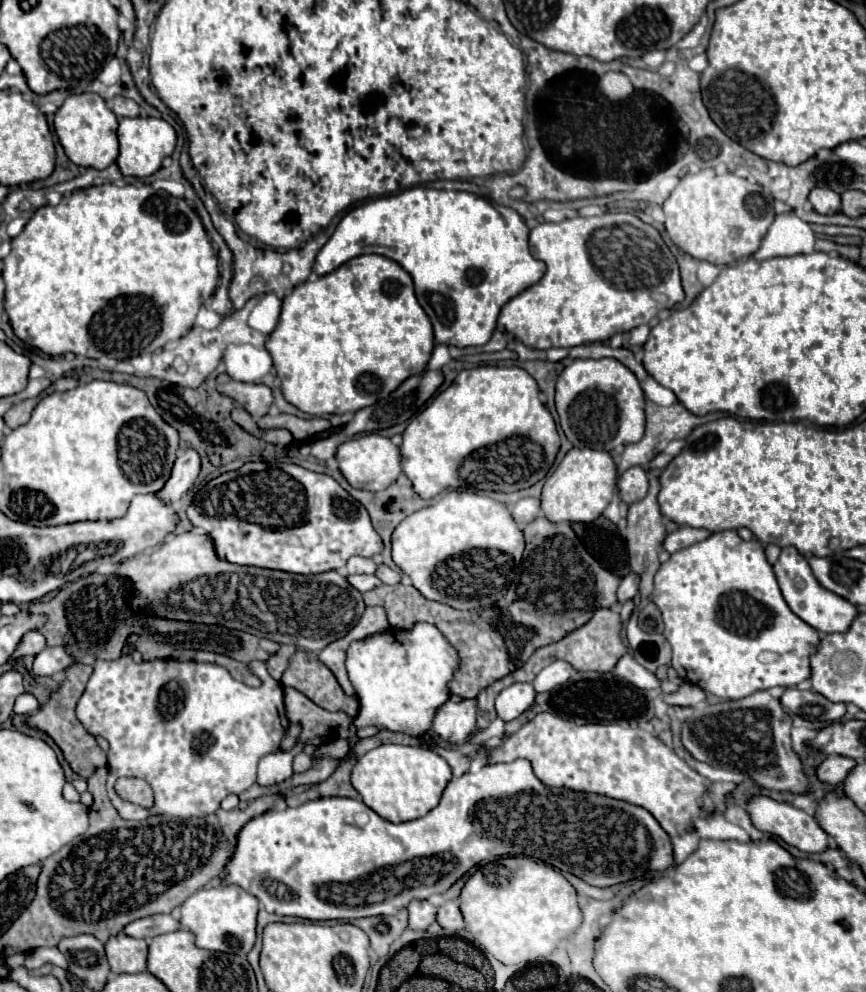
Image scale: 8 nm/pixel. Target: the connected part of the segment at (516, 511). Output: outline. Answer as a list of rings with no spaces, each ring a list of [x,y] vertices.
[[[522,498],[520,502],[516,502],[512,506],[512,518],[524,526],[528,522],[532,522],[534,518],[538,518],[542,512],[540,512],[540,500],[538,498]]]

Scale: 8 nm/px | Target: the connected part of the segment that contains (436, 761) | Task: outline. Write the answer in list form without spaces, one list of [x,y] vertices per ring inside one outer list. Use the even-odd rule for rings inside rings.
[[[382,744],[366,752],[356,760],[352,770],[352,786],[362,796],[362,802],[390,822],[408,822],[428,814],[438,806],[450,778],[448,762],[436,752],[398,744]]]

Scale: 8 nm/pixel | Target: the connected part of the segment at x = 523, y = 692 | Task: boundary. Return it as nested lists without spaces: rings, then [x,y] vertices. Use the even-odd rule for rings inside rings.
[[[516,682],[508,688],[504,688],[498,698],[496,698],[496,712],[498,716],[508,722],[508,720],[514,720],[518,718],[526,708],[532,706],[536,698],[536,690],[532,684],[526,684],[526,682]]]

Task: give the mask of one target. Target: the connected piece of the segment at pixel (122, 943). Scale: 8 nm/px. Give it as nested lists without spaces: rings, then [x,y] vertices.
[[[120,932],[106,942],[106,956],[108,956],[112,972],[116,972],[116,974],[144,972],[148,944],[146,944],[146,940],[138,940],[138,938],[132,938],[132,936],[126,936],[124,932]]]

